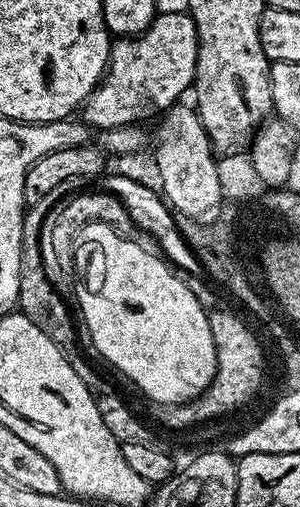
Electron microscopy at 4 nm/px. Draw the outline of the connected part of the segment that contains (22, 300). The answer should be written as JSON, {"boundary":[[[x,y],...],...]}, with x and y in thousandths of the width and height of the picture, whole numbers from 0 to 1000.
{"boundary":[[[160,389],[93,408],[70,467],[70,542],[57,594],[67,617],[90,621],[133,651],[157,655],[157,663],[170,663],[170,671],[183,671],[183,679],[207,690],[230,694],[260,673],[260,653],[243,651],[243,627],[230,621],[227,607],[217,606],[227,604],[220,590],[203,588],[183,576],[170,552],[157,552],[157,536],[143,529],[137,511],[137,448],[150,444],[153,428],[180,404],[180,393]]]}

